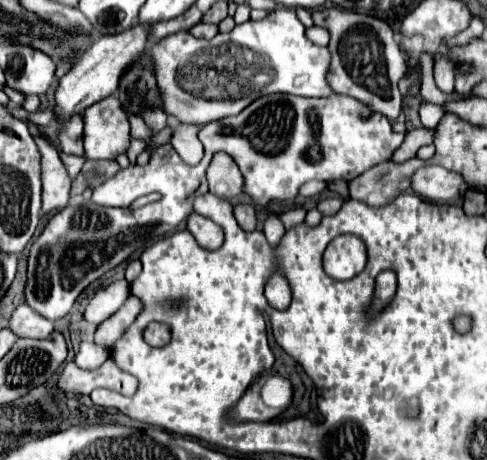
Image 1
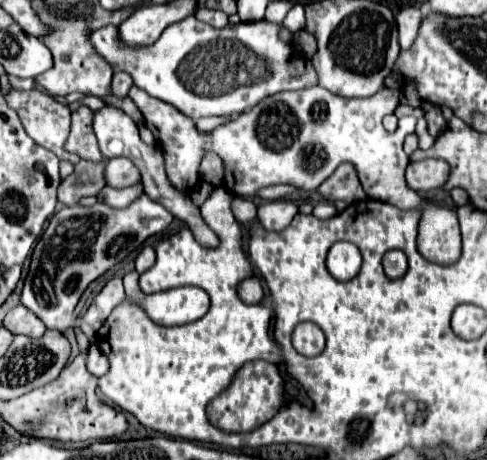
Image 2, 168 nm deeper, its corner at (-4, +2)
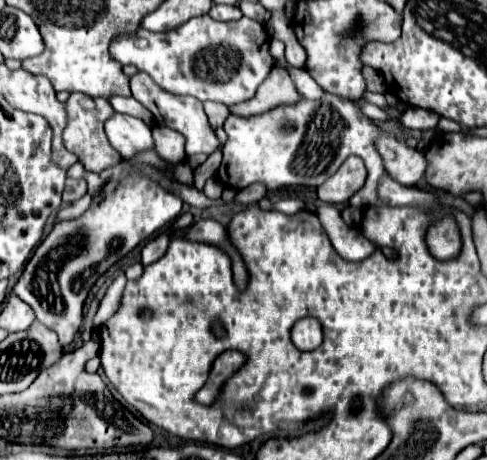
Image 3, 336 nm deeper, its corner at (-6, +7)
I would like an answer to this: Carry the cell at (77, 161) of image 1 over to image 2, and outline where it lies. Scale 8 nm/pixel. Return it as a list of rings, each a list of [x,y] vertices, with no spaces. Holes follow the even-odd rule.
[[[12,90],[8,96],[6,96],[8,104],[18,112],[22,124],[24,124],[24,130],[26,134],[40,146],[44,146],[46,150],[54,152],[60,160],[68,160],[72,164],[76,164],[80,158],[76,154],[70,154],[64,150],[64,142],[68,138],[68,132],[70,132],[70,110],[68,106],[62,106],[60,102],[56,102],[52,96],[48,96],[46,92],[40,92],[40,90],[30,90],[30,92],[20,92],[20,90]]]

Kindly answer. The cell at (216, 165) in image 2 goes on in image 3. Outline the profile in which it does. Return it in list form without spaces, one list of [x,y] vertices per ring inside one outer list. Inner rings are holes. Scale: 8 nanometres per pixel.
[[[206,101],[203,103],[204,111],[210,119],[211,127],[216,130],[222,127],[224,119],[230,115],[230,109],[226,105],[218,105],[218,103],[212,103],[212,101]]]

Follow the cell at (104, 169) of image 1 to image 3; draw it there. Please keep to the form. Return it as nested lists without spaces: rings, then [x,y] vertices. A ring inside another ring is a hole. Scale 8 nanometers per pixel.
[[[66,179],[66,189],[62,193],[62,201],[64,203],[74,203],[76,199],[80,199],[86,193],[86,181],[84,179]]]

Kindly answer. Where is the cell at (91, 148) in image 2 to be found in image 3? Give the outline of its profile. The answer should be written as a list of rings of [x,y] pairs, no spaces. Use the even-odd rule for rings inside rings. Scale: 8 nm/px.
[[[72,93],[70,99],[64,103],[64,107],[68,113],[68,125],[64,129],[64,147],[78,157],[84,169],[100,173],[108,167],[118,165],[122,161],[122,155],[110,145],[104,133],[106,119],[110,119],[110,115],[116,113],[114,109],[110,109],[110,101],[106,97],[88,97],[84,93]]]

